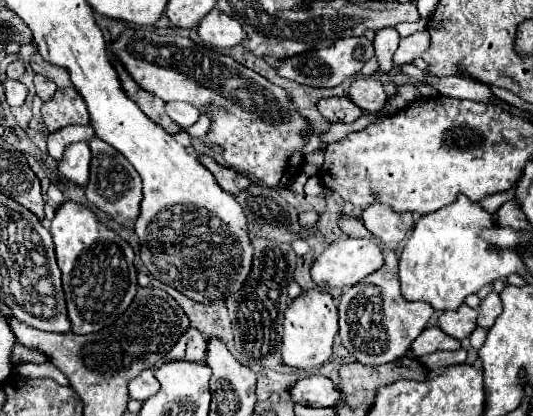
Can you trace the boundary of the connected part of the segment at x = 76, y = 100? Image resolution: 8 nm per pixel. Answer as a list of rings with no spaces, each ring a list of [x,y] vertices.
[[[39,53],[33,55],[31,67],[35,73],[49,77],[57,85],[57,93],[41,107],[43,123],[47,125],[47,129],[53,133],[67,125],[89,125],[87,105],[79,91],[73,87],[67,69],[43,61]]]

